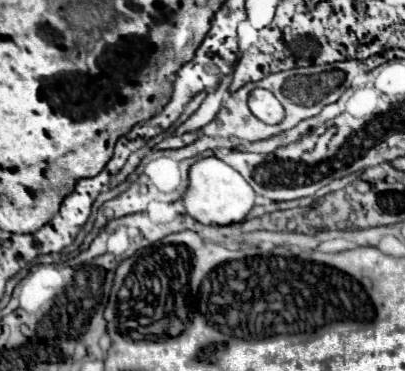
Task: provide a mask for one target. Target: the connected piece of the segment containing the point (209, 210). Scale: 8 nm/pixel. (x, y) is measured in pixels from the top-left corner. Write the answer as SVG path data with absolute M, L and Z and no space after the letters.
M201 158L189 170L189 188L183 198L183 206L189 216L199 220L201 224L235 224L243 222L249 210L255 206L255 190L249 182L233 170L229 164L219 158Z

